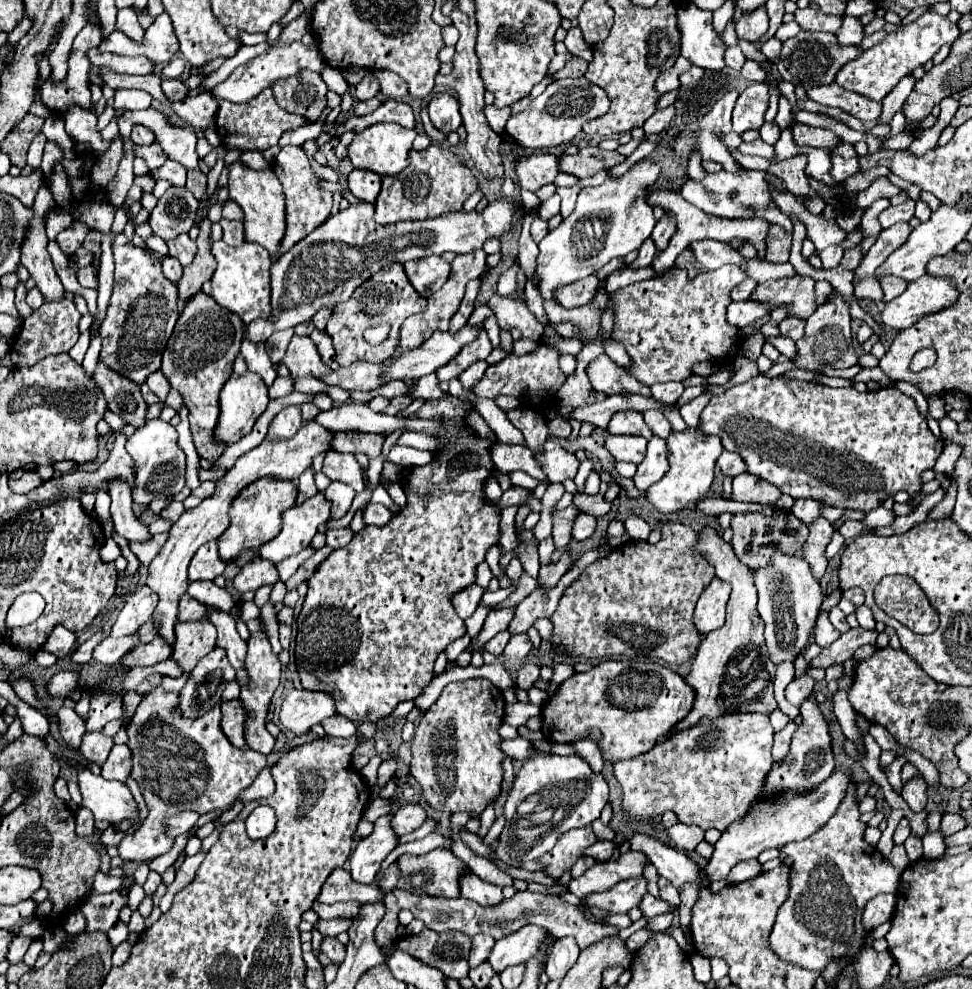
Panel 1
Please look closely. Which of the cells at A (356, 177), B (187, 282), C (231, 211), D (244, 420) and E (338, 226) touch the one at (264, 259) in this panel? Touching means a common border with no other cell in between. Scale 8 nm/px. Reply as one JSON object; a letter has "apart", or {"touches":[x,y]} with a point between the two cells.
{"A":"apart","B":{"touches":[213,258]},"C":"apart","D":"apart","E":{"touches":[270,298]}}

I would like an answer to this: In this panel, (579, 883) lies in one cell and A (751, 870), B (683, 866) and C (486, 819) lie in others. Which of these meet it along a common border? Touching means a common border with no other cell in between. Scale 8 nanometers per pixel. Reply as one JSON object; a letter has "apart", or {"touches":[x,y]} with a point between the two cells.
{"A":"apart","B":{"touches":[641,852]},"C":"apart"}

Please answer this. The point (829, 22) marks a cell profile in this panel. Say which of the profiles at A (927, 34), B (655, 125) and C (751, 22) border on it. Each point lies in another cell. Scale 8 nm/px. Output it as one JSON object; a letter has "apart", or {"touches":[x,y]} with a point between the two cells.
{"A":"apart","B":"apart","C":"apart"}

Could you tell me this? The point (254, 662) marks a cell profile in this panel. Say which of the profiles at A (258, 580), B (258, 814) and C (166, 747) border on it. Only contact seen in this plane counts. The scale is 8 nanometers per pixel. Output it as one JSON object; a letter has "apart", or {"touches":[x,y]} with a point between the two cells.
{"A":"apart","B":"apart","C":{"touches":[256,751]}}

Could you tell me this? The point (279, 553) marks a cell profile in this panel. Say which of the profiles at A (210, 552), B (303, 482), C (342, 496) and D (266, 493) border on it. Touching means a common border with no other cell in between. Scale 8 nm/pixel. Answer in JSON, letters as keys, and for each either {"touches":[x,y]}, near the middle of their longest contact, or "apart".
{"A":"apart","B":{"touches":[306,500]},"C":{"touches":[329,502]},"D":{"touches":[281,527]}}

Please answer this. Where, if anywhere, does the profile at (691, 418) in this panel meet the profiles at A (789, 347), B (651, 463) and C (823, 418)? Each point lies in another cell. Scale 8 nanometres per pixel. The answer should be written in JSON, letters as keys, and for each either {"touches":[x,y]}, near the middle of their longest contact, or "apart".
{"A":"apart","B":"apart","C":{"touches":[702,410]}}

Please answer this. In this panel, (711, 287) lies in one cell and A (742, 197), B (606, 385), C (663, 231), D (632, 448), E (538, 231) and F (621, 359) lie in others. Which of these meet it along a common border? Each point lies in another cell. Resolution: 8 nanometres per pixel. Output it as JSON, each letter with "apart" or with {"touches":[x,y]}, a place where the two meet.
{"A":"apart","B":{"touches":[636,378]},"C":"apart","D":"apart","E":"apart","F":{"touches":[625,350]}}

